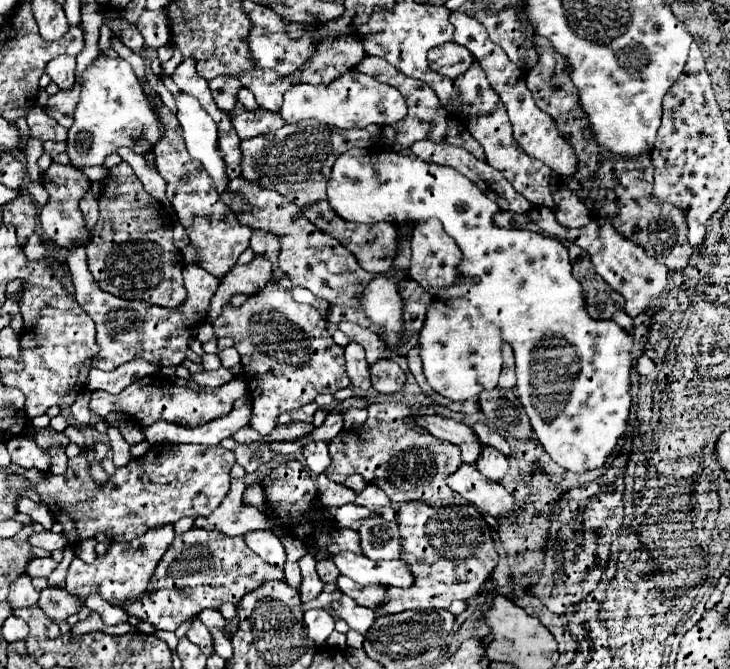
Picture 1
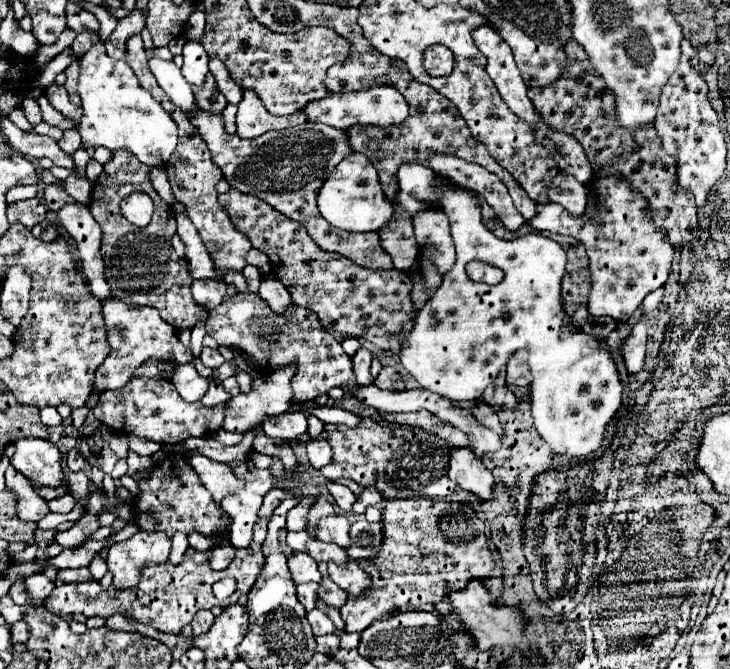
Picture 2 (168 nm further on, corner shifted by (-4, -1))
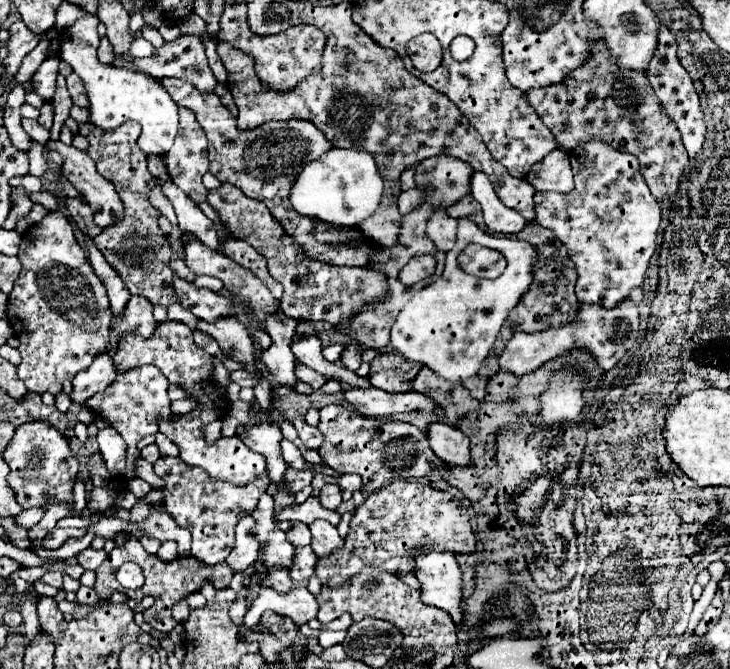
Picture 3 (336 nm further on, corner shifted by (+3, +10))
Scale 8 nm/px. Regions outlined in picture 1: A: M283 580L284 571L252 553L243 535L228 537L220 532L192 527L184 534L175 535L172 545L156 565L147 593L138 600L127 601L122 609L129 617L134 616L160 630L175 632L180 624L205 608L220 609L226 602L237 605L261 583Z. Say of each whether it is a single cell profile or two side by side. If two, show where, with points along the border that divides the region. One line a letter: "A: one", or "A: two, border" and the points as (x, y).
A: one

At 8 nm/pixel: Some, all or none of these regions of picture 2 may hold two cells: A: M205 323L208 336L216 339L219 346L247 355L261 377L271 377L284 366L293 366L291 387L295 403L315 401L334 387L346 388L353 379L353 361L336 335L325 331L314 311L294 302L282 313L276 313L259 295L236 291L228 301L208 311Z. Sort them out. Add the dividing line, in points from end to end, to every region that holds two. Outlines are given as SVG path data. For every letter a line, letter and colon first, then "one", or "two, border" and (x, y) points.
A: one

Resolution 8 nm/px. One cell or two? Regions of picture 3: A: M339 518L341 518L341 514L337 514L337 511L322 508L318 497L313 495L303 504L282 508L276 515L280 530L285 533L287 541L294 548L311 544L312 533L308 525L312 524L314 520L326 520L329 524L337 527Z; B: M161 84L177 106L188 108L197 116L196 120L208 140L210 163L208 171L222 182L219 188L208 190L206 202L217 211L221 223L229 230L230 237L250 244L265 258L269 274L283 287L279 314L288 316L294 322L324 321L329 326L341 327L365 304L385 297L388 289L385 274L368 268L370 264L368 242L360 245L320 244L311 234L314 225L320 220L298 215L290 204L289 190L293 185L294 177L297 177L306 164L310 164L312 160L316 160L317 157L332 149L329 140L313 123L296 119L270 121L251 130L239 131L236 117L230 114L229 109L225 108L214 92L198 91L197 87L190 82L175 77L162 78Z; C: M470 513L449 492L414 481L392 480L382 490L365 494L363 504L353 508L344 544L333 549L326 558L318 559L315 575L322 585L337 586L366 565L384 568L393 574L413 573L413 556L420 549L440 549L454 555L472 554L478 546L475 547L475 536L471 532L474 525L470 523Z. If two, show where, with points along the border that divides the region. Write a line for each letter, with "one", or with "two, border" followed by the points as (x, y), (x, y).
A: two, border (278, 521), (296, 520), (307, 525)
B: two, border (222, 183), (231, 183), (248, 197), (258, 199), (307, 258), (334, 266), (367, 267)
C: one

